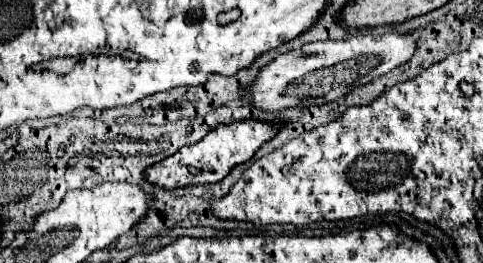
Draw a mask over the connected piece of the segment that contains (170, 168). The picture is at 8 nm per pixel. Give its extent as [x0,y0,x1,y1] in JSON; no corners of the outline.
[145,119,277,189]

